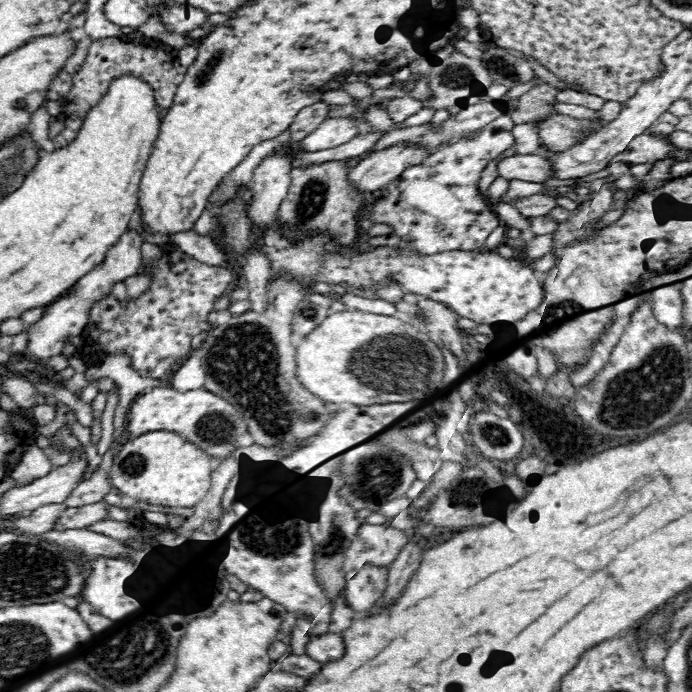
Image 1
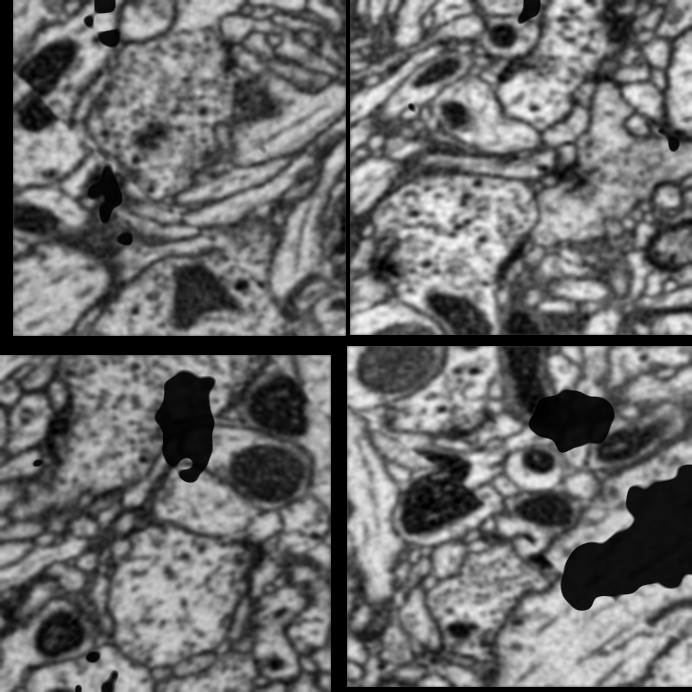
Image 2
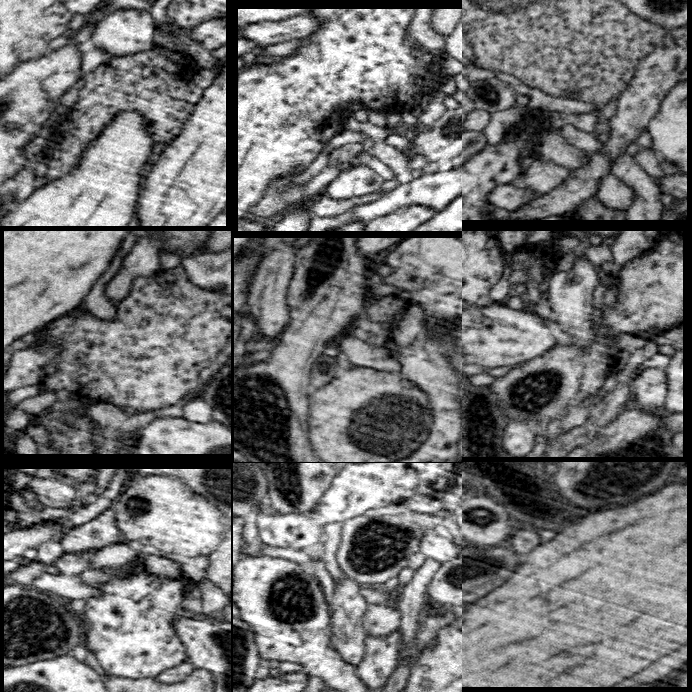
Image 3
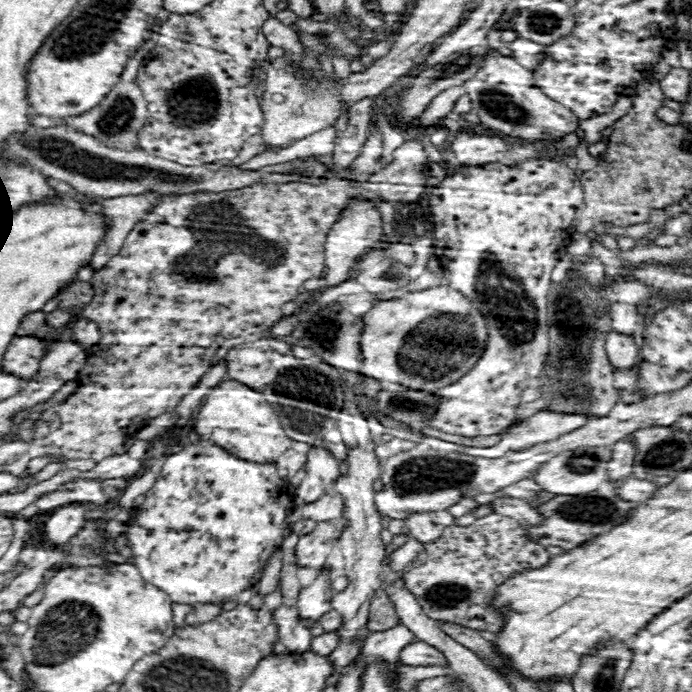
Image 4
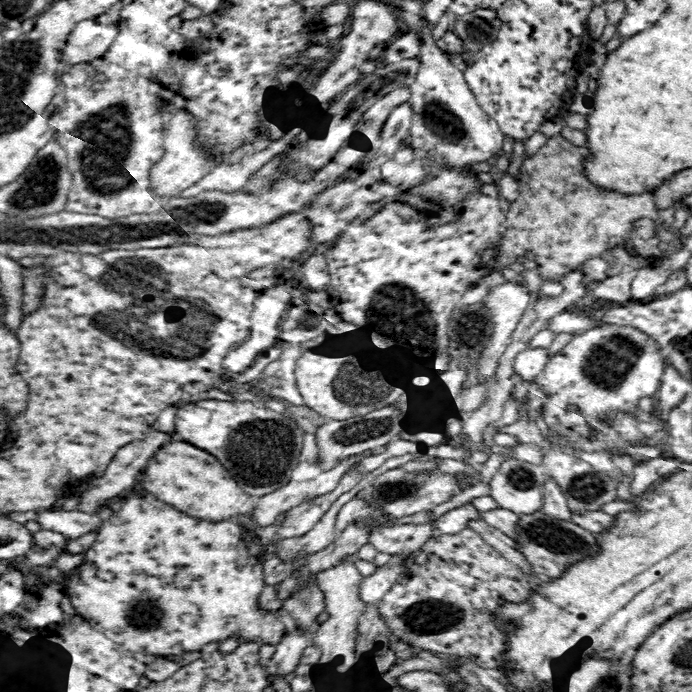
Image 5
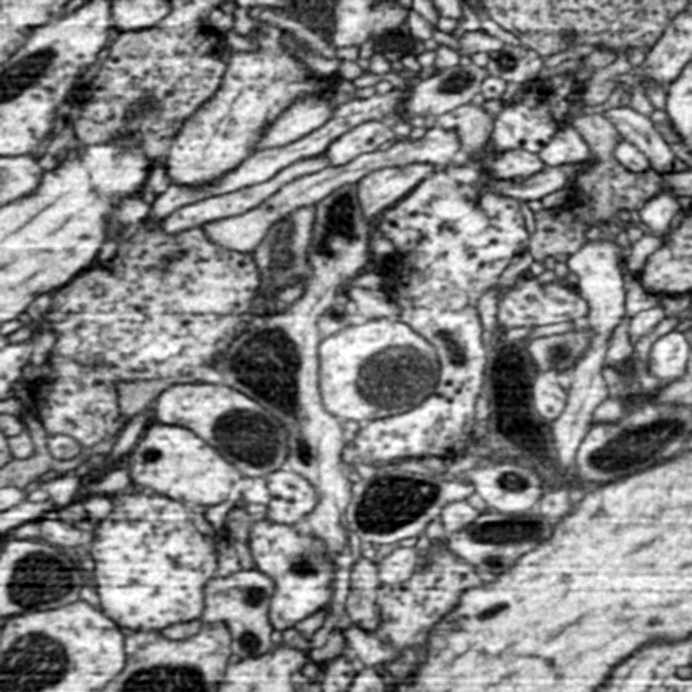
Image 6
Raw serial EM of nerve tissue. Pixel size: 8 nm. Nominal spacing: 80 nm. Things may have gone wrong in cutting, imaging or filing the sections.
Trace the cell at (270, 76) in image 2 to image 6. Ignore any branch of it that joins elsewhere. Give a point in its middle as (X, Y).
(306, 116)

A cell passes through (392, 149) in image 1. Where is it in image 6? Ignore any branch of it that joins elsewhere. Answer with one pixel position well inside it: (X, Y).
(385, 187)

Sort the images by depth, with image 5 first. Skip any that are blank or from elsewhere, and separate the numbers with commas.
5, 4, 2, 6, 3, 1

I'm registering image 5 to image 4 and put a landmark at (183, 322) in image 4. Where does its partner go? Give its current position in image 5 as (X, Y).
(119, 381)

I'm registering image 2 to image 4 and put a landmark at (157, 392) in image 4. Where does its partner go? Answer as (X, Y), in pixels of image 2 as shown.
(119, 465)

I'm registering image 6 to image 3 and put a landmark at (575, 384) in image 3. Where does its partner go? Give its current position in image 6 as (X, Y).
(601, 348)

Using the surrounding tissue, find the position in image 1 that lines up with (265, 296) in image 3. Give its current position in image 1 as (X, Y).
(251, 247)

